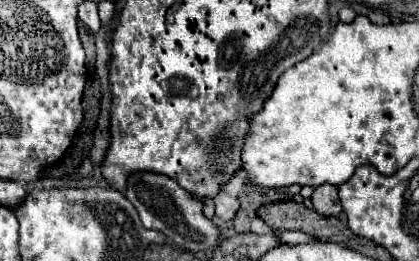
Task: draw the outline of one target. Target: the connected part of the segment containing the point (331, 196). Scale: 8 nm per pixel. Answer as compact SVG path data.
M323 184L323 186L315 188L315 192L311 196L313 208L323 216L339 216L343 212L343 208L341 208L337 192L339 192L339 188L335 188L333 184Z

